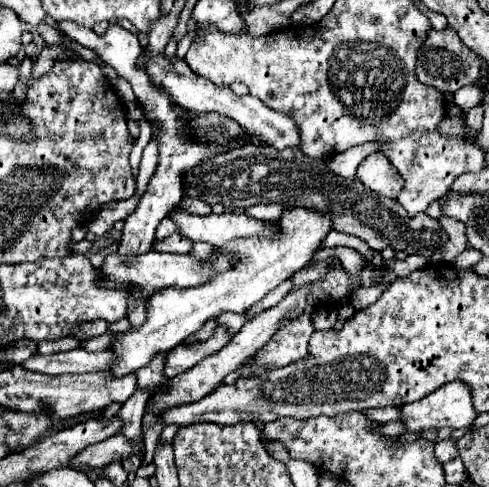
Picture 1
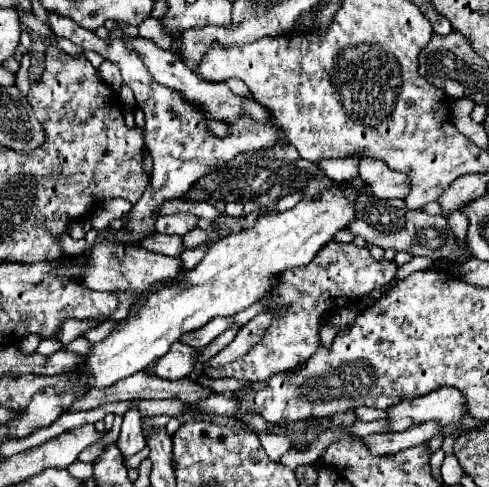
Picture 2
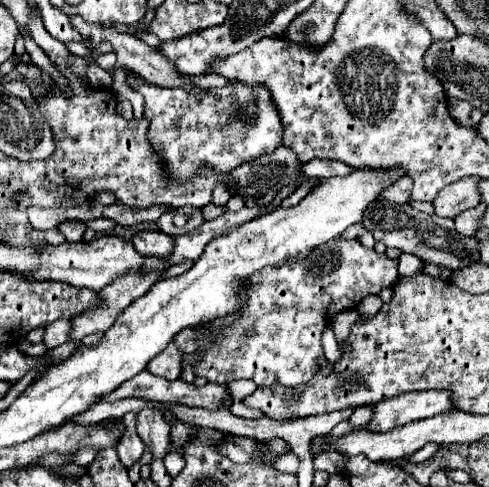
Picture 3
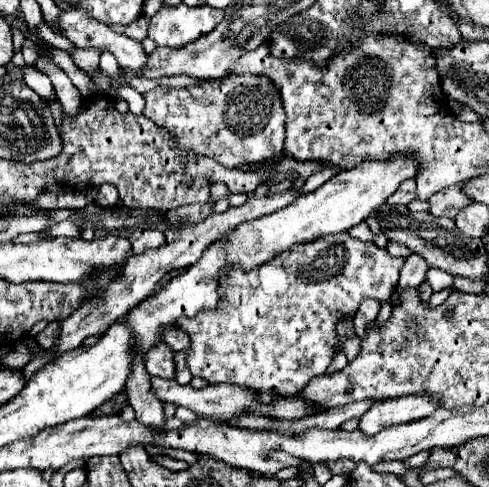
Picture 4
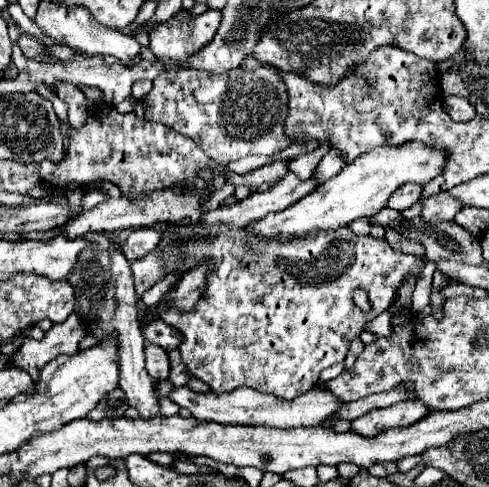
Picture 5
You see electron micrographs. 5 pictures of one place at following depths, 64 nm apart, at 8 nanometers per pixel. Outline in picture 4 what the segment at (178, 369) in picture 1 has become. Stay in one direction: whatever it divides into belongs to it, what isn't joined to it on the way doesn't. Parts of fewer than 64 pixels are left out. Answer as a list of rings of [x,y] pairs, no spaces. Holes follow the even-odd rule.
[[[156,344],[156,348],[146,356],[146,370],[150,376],[174,378],[174,350],[164,344]]]

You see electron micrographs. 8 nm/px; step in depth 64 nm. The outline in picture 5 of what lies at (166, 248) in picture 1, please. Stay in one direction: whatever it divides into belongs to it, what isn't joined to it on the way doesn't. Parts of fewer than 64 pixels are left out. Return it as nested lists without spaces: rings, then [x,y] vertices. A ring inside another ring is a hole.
[[[138,228],[132,230],[130,236],[126,238],[126,242],[122,244],[122,252],[128,258],[128,262],[138,260],[140,256],[146,256],[148,252],[152,252],[158,242],[160,242],[160,232],[154,228]]]

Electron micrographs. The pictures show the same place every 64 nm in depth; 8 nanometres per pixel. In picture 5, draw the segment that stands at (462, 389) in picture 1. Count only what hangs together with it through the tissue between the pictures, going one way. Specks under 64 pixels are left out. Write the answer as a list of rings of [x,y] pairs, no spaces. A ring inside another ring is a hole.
[[[408,400],[408,402],[400,402],[400,404],[394,404],[388,408],[380,408],[380,410],[372,410],[368,414],[360,416],[360,420],[352,422],[350,432],[366,436],[366,438],[374,438],[380,432],[386,432],[390,428],[412,426],[414,422],[424,418],[426,414],[428,414],[428,408],[424,402]]]

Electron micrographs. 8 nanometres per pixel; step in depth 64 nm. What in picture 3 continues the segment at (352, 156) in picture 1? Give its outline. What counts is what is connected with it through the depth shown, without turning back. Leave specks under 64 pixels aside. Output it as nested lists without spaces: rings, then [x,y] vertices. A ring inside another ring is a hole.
[[[314,159],[303,163],[303,169],[308,177],[332,178],[332,176],[346,176],[352,172],[350,166],[334,160]]]

